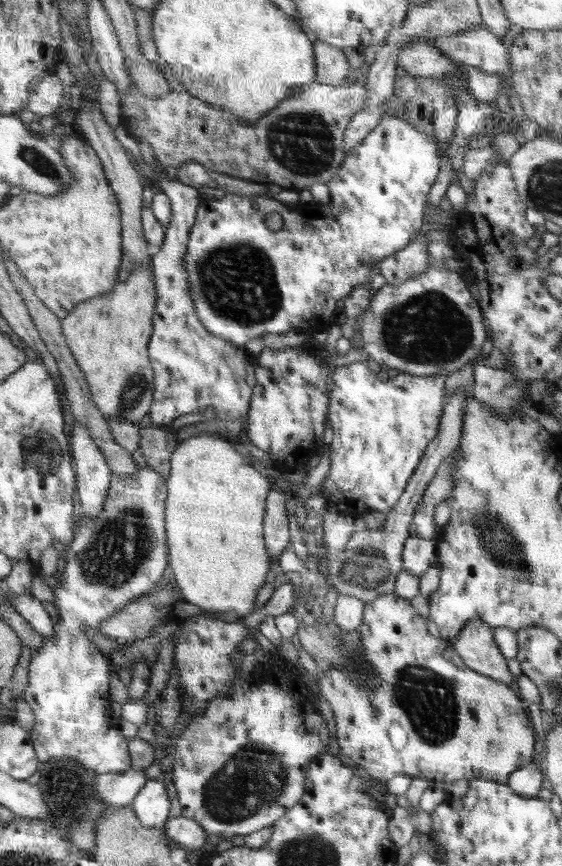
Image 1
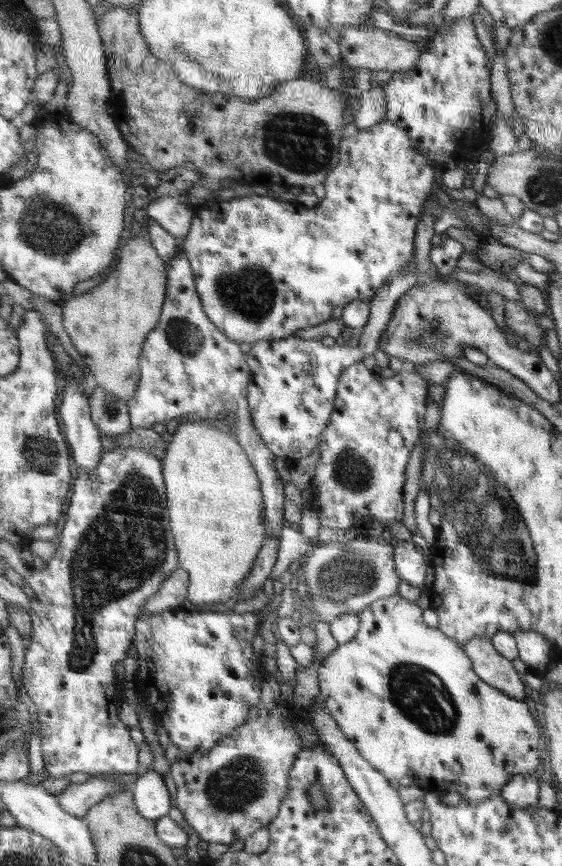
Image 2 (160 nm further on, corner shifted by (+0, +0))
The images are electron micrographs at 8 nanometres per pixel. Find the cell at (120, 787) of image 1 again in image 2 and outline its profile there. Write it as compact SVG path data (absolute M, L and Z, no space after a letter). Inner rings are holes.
M96 775L85 783L72 783L56 797L62 810L84 818L90 807L98 804L103 798L106 798L106 795L125 788L126 785L122 785L120 782L102 779L100 775Z

